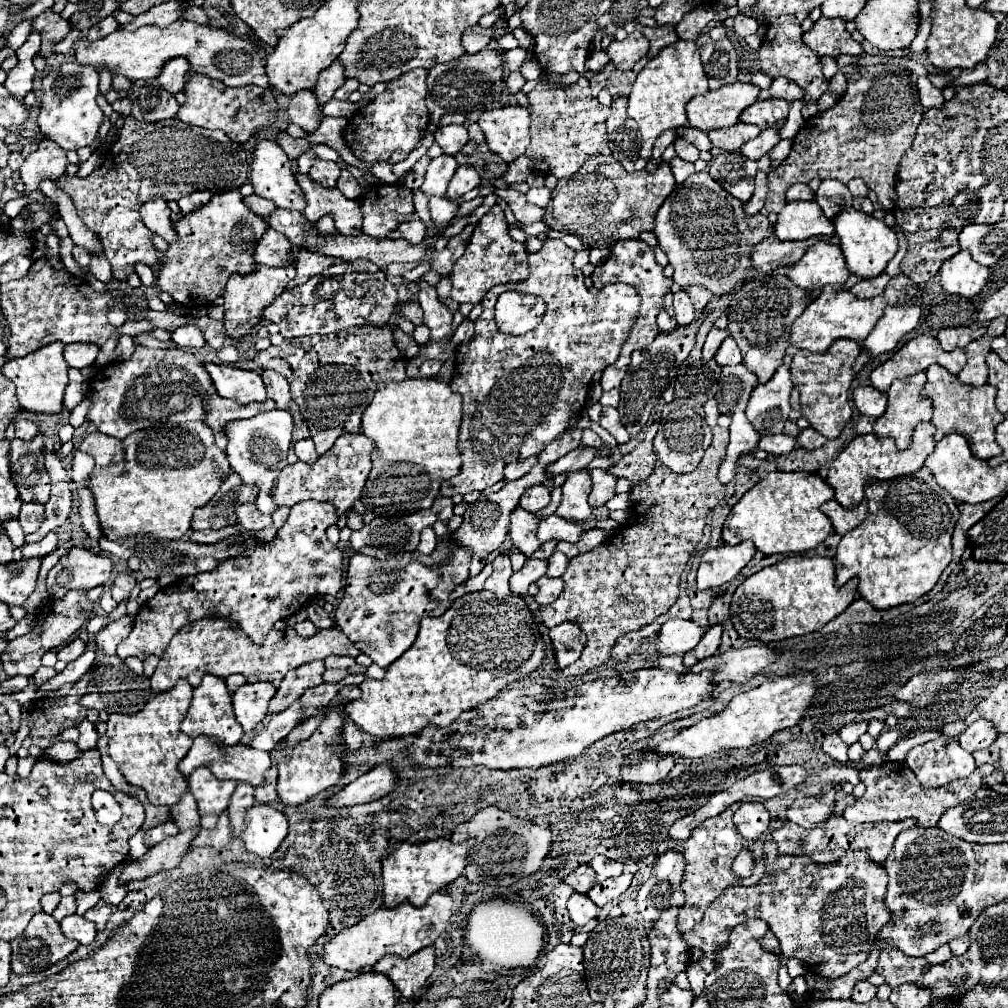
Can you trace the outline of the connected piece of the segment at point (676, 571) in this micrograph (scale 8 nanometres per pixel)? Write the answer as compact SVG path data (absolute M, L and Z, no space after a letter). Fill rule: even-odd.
M709 399L703 405L703 409L705 409L707 423L711 425L711 431L713 431L713 441L707 447L707 453L703 455L703 461L697 465L697 469L691 473L679 475L679 473L673 473L671 469L667 469L665 465L657 465L653 469L653 473L643 483L639 483L631 489L633 515L631 515L629 523L619 527L603 545L599 545L593 551L587 551L579 557L573 557L567 565L567 571L563 573L563 581L565 581L563 593L551 605L545 605L541 609L541 619L547 627L555 627L563 621L575 621L587 633L587 645L585 645L581 657L562 670L565 676L583 675L587 671L597 669L603 663L607 663L609 649L613 647L613 643L621 635L621 631L623 633L635 631L635 629L651 623L655 617L663 615L677 601L679 577L681 577L689 557L695 551L697 543L703 537L703 525L705 525L703 519L705 519L707 511L713 509L725 495L725 487L717 481L717 469L725 459L729 431L717 425L719 409L717 409L715 399ZM679 509L689 509L689 525L687 525L687 521L681 521L679 517L675 519L675 515L681 513Z

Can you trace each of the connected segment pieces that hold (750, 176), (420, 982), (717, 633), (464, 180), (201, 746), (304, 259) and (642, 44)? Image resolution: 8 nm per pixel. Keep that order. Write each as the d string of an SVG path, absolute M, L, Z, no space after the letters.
M737 151L721 153L711 159L709 175L741 203L747 203L755 189L753 181L757 175L757 161L751 161L749 157L743 157Z
M431 945L427 949L421 949L419 953L413 953L407 959L399 955L385 955L379 963L375 963L373 969L377 973L387 975L403 997L411 997L425 985L427 977L433 973L433 967L435 967L435 947Z
M711 625L711 627L705 631L703 639L699 641L699 645L683 655L683 665L685 665L685 667L691 667L691 665L695 665L697 661L715 655L715 653L717 653L717 647L719 647L719 643L721 643L721 633L723 633L723 627L721 627L721 625Z
M459 165L451 183L449 183L449 189L447 189L447 197L451 199L459 199L461 195L465 195L467 191L479 187L479 175L477 171L471 167L471 165Z
M195 737L193 747L179 763L179 771L185 777L189 777L191 771L197 767L209 767L217 779L235 779L235 781L247 781L251 785L261 785L265 771L271 767L271 759L269 759L267 751L253 749L251 745L245 745L245 743L227 747L227 745L215 745L215 741L211 741L211 737Z
M301 249L297 253L297 259L295 259L297 277L293 281L289 281L287 287L291 289L291 287L297 287L297 285L309 281L313 275L319 275L323 269L327 269L333 263L335 263L333 257L327 257L327 255L321 255L321 253L311 253L307 249Z
M635 29L623 41L613 39L611 45L605 49L605 53L609 55L609 59L613 59L617 69L625 71L625 69L633 69L633 65L649 51L649 47L651 47L649 39L641 31Z

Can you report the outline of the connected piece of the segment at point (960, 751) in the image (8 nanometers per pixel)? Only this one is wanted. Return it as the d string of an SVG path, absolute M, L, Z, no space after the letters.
M943 735L911 749L905 763L911 767L923 787L941 787L969 777L977 767L971 753L967 753L957 739Z

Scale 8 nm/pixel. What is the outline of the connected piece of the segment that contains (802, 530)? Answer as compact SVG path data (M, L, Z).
M773 471L733 505L723 525L723 541L737 545L749 539L763 555L815 549L833 531L829 517L819 511L829 499L833 499L833 489L819 475L805 471Z

